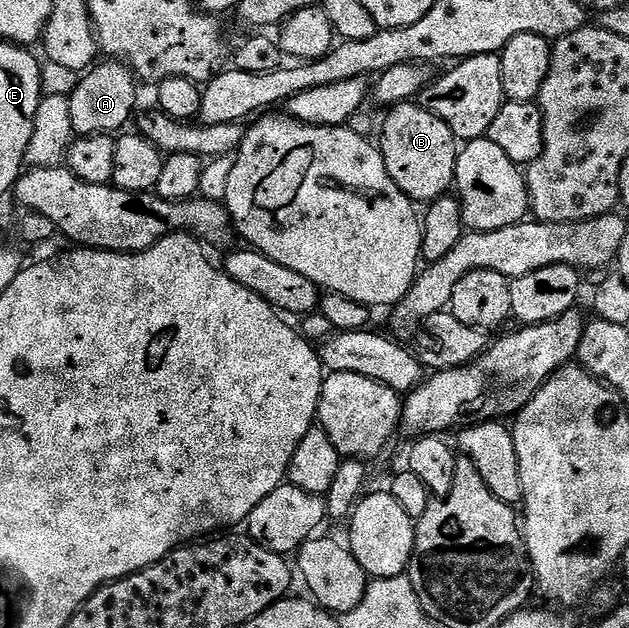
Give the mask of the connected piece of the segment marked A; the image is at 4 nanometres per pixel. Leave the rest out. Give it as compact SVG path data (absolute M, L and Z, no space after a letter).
M109 59L104 63L108 64L97 63L83 73L82 78L77 79L76 89L68 97L70 102L70 126L77 137L112 136L119 133L121 130L127 129L124 127L127 126L128 119L131 118L132 111L136 108L136 84L138 85L136 73L128 65L121 64L118 60Z

